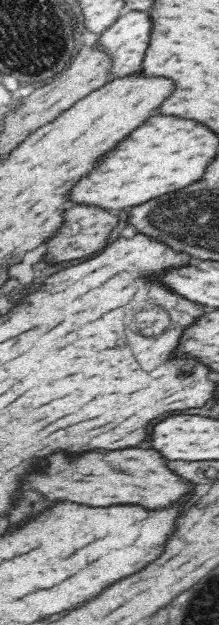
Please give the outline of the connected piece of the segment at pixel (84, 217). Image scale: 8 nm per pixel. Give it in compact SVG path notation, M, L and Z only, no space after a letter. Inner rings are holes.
M77 205L77 207L69 209L69 211L65 211L63 219L65 221L61 223L61 229L47 243L48 251L41 258L51 264L57 264L61 263L61 261L69 261L71 259L82 261L99 252L103 252L105 247L107 247L109 233L119 223L117 213L105 211L101 207L85 207L85 205Z

